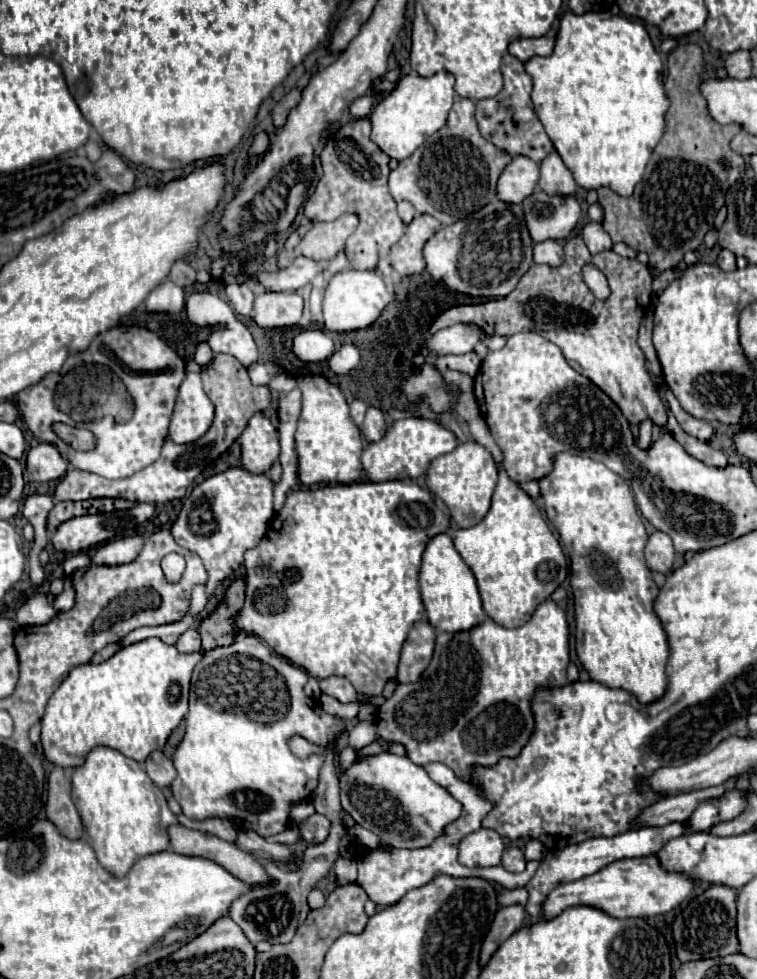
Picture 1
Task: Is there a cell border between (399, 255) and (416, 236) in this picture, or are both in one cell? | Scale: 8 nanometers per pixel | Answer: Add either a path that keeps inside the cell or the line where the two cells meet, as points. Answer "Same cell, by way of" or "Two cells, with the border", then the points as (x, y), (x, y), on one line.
Same cell, by way of (411, 252)

